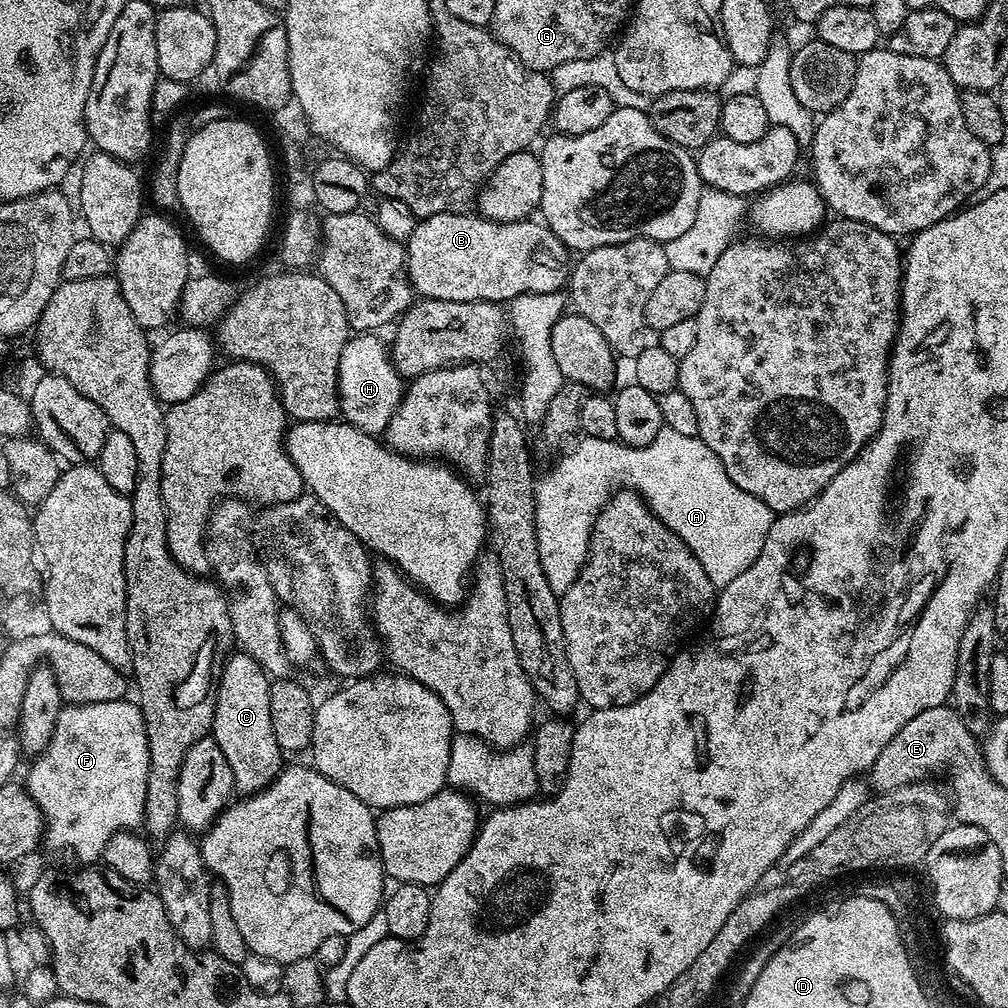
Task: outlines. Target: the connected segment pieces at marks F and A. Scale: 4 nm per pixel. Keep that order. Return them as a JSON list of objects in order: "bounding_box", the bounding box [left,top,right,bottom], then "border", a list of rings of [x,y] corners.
[{"bounding_box":[26,699,151,865],"border":[[[131,699],[61,707],[50,742],[33,760],[26,787],[44,813],[47,843],[69,848],[81,865],[95,865],[114,833],[135,829],[143,821],[151,758],[143,714]]]},{"bounding_box":[536,427,774,594],"border":[[[664,427],[658,434],[658,438],[654,438],[654,442],[650,442],[650,446],[646,446],[645,448],[630,448],[627,444],[619,443],[616,440],[590,440],[587,438],[577,439],[572,446],[572,452],[566,453],[549,470],[548,477],[544,481],[541,479],[536,485],[536,537],[538,538],[538,550],[540,551],[542,570],[546,574],[546,582],[550,582],[550,590],[554,590],[557,594],[562,594],[572,585],[574,578],[578,578],[578,574],[582,570],[585,560],[588,559],[588,543],[592,537],[592,523],[596,521],[596,515],[607,504],[610,493],[617,486],[623,486],[625,489],[639,492],[644,497],[648,507],[652,509],[653,514],[670,530],[674,530],[674,534],[678,534],[678,538],[682,538],[682,542],[686,542],[686,546],[692,551],[692,556],[698,558],[698,562],[702,564],[702,570],[706,570],[706,578],[710,578],[710,582],[718,590],[725,588],[730,582],[734,582],[734,578],[738,578],[738,574],[742,574],[742,570],[749,568],[754,562],[754,558],[758,558],[758,554],[762,550],[762,542],[766,542],[766,534],[772,525],[774,513],[772,509],[766,506],[766,502],[754,498],[754,494],[743,492],[742,489],[734,484],[726,474],[722,462],[704,445],[703,440],[695,436],[687,436],[686,434],[674,434],[674,430]]]}]

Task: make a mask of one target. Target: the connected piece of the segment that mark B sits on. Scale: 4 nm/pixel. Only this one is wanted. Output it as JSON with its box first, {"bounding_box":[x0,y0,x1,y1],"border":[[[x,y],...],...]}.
{"bounding_box":[406,210,570,302],"border":[[[457,210],[423,217],[416,229],[409,234],[406,241],[408,283],[412,285],[417,297],[454,302],[510,302],[514,297],[527,296],[530,292],[555,292],[565,287],[570,276],[569,253],[547,224],[535,224],[535,219],[532,218],[500,224],[496,220],[486,220],[479,214],[463,216],[464,214]]]}

